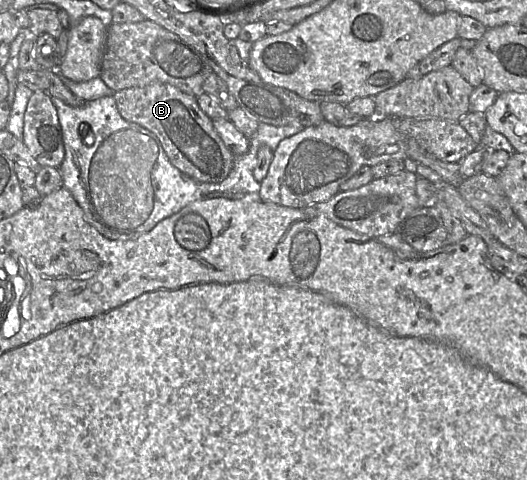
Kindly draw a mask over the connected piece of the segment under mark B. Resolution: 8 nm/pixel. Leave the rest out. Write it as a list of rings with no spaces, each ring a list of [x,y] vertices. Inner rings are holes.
[[[161,82],[115,91],[113,96],[121,116],[153,132],[170,162],[183,174],[202,183],[218,183],[227,178],[235,157],[214,129],[212,120],[199,107],[196,97]]]

